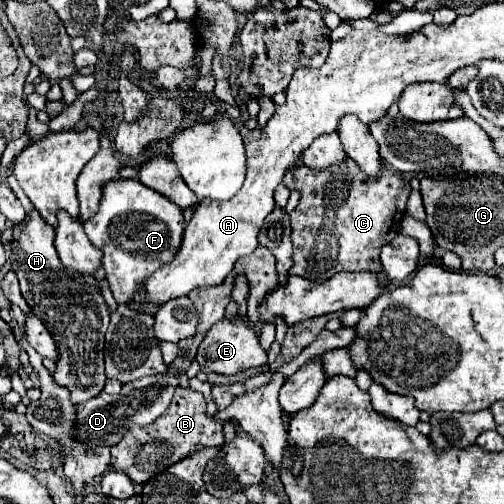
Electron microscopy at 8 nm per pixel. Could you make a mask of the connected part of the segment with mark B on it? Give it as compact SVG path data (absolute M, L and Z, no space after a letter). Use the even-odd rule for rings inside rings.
M179 388L175 390L173 402L165 414L161 414L151 426L133 426L125 432L123 440L111 446L111 466L125 472L133 482L145 484L167 466L185 458L197 446L221 446L223 444L223 422L213 420L205 412L205 398L201 392Z

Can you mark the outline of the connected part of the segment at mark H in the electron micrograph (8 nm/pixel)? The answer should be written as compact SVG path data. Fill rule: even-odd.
M37 212L27 218L27 226L13 242L11 260L23 298L27 300L31 312L43 320L57 344L59 358L57 368L51 374L53 380L71 392L71 402L75 404L95 398L107 380L103 368L103 342L109 326L109 308L101 292L87 284L81 274L71 274L71 270L59 262L55 250L55 230L47 226Z

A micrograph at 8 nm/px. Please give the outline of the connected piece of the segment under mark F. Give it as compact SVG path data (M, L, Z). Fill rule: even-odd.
M109 180L103 186L99 210L89 222L83 222L85 234L93 246L103 252L103 268L117 304L129 304L133 298L145 298L143 282L161 266L169 264L181 248L185 220L183 210L167 196L147 188L139 180Z

